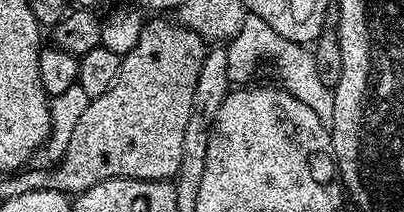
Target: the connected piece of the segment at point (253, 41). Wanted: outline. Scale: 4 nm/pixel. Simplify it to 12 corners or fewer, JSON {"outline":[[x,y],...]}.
{"outline":[[248,16],[226,42],[229,79],[247,83],[262,61],[316,115],[333,107],[315,54]]}

